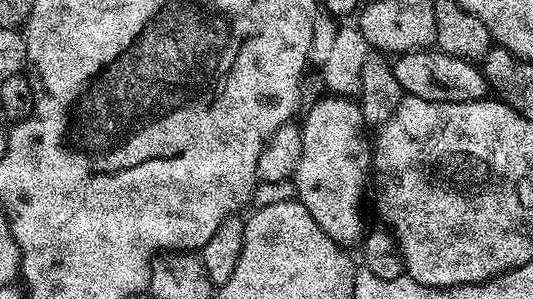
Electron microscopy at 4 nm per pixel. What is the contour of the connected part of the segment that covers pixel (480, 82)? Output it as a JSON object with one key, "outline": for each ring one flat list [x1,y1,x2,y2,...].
{"outline":[[434,47,397,54,392,64,396,83,400,83,407,97,428,99,432,103,464,103,481,101,488,93,486,77,475,62,453,57]]}

